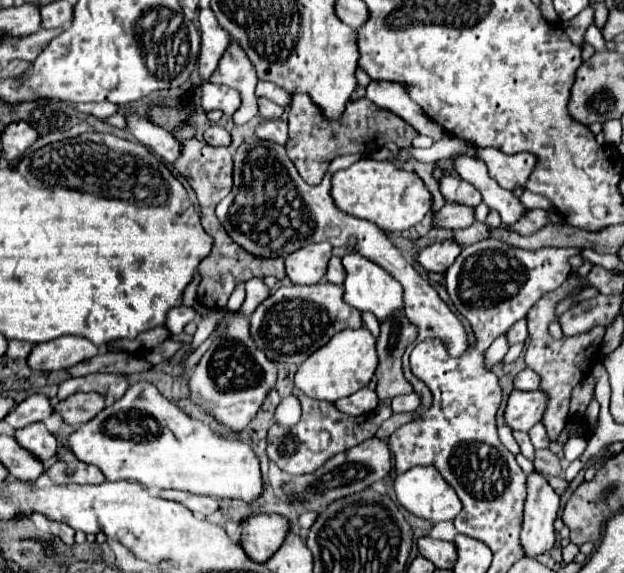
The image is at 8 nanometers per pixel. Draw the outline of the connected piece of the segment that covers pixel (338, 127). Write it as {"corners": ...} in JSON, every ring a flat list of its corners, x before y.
{"corners":[[294,94,292,106,288,112,288,124,290,124,290,134,286,142,288,158,298,168,300,176,312,186,322,182,330,162,336,156,342,156,342,154,368,156,388,142,394,142,400,150,404,150,404,148,410,148,412,140,418,136,418,132,410,124,406,124,400,116,394,116,394,112,390,110,378,108,368,98,360,98,352,102,348,100,342,116,336,120,330,120,322,114,322,110,314,102,310,102,310,96]]}

